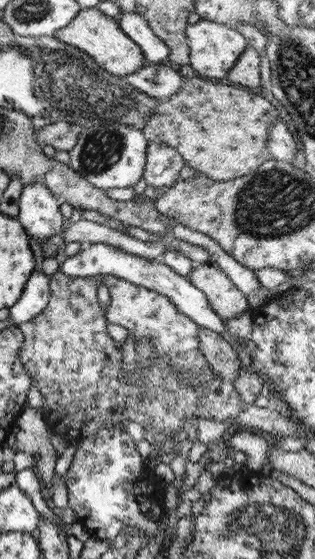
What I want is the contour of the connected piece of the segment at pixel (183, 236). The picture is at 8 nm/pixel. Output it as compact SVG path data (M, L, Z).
M174 221L174 226L170 232L174 238L183 241L189 241L196 246L202 246L208 252L212 258L211 262L220 267L220 270L230 278L232 284L236 286L244 296L250 296L250 294L260 294L260 282L256 279L254 271L252 269L242 266L242 264L236 262L229 254L226 254L216 241L212 238L200 234L195 230L189 230L185 226L182 226L180 222Z

